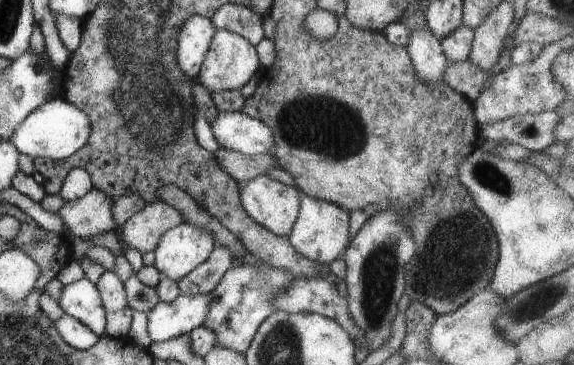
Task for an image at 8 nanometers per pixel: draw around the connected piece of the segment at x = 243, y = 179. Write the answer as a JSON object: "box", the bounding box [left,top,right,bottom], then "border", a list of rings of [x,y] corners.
{"box":[213,148,277,185],"border":[[[220,148],[213,151],[217,164],[235,179],[238,185],[249,182],[253,177],[264,175],[265,171],[277,166],[275,158],[268,153],[243,154],[242,152]]]}

